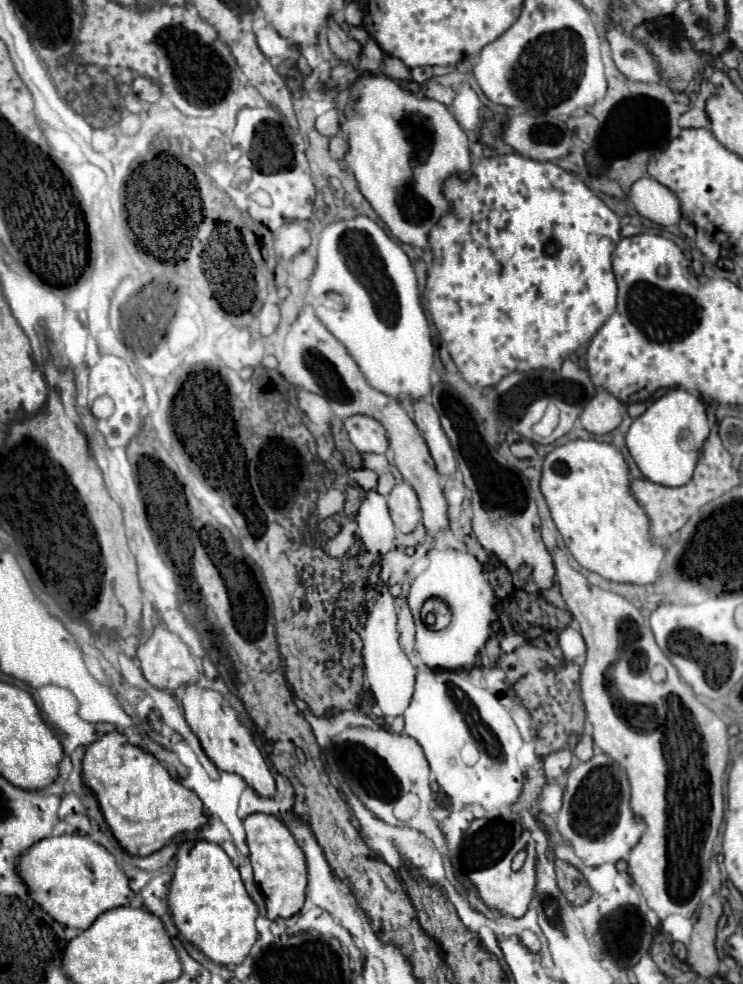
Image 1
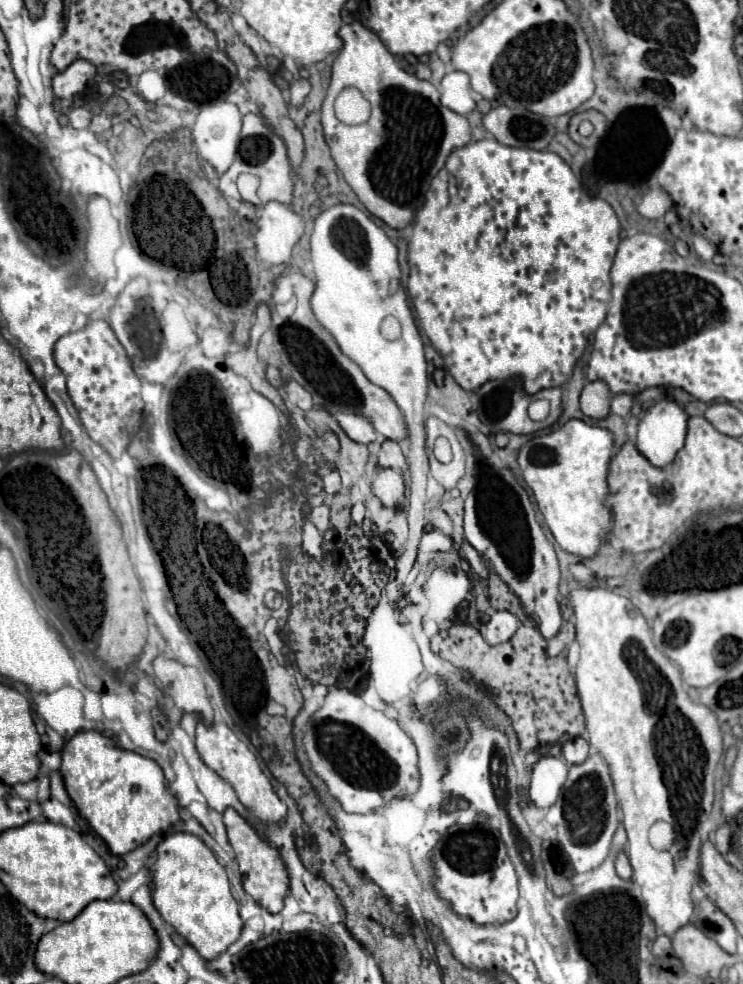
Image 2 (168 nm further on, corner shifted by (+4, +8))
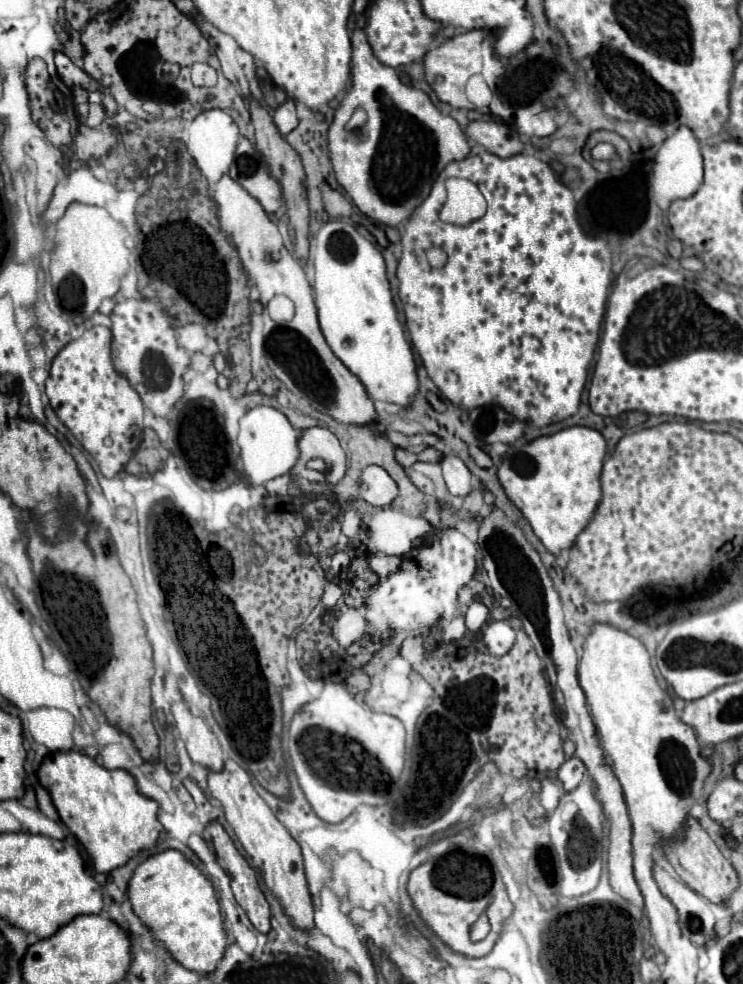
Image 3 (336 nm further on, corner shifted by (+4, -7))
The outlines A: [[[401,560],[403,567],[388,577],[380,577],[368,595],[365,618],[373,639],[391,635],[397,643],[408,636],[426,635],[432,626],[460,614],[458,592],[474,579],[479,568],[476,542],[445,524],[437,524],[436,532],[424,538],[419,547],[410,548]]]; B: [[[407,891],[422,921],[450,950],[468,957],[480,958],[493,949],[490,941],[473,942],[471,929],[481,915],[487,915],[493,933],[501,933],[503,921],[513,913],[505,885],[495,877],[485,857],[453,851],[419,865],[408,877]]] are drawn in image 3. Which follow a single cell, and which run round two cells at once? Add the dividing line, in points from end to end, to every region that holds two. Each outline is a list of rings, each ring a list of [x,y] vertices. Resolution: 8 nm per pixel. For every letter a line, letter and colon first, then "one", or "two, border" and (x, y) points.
A: one
B: one

